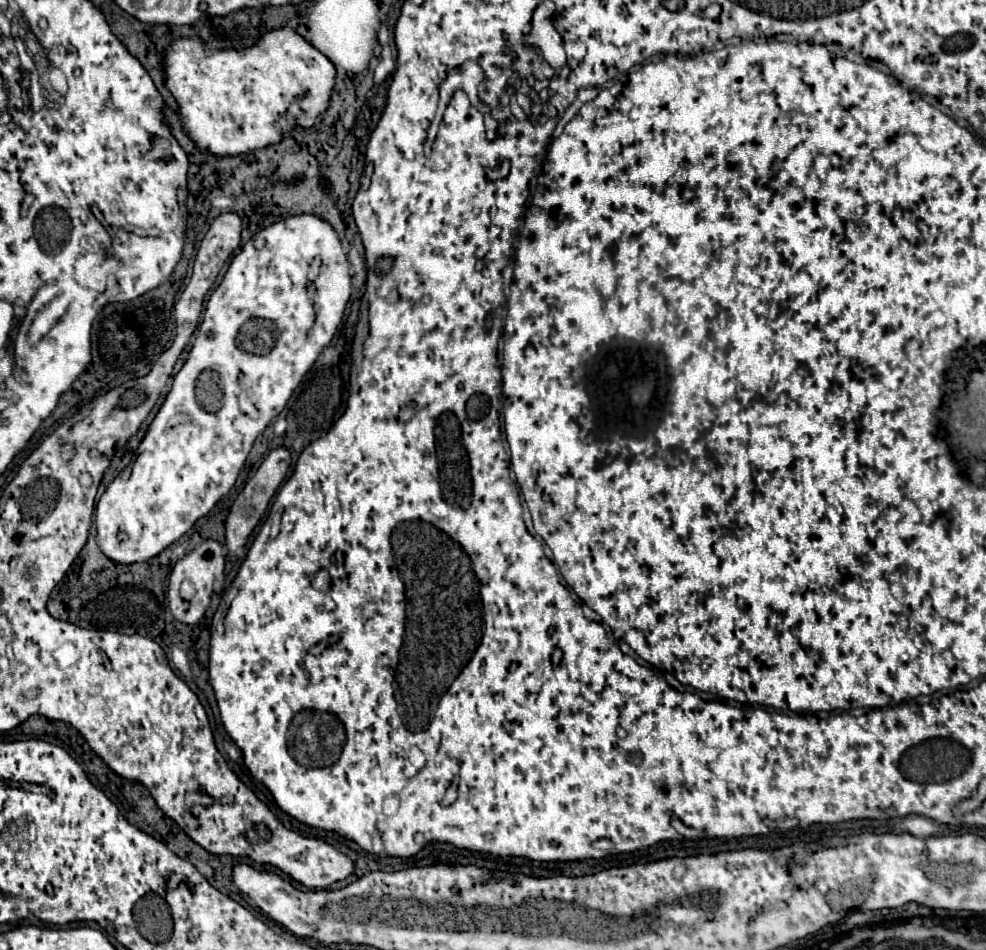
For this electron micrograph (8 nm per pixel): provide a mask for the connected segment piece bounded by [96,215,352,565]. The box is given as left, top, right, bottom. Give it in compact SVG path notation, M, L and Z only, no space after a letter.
M294 215L288 217L280 223L274 223L266 229L262 229L260 233L256 233L242 249L240 253L232 259L222 283L214 289L214 293L210 295L208 303L206 303L206 311L204 311L204 319L200 323L198 329L198 337L192 345L192 351L186 359L186 363L182 365L182 369L176 373L174 381L172 381L172 389L166 395L160 411L156 413L154 421L150 423L140 447L136 449L136 457L132 463L132 471L121 471L120 474L108 485L108 489L104 491L104 495L100 497L98 505L96 505L96 531L98 531L98 547L102 549L102 553L112 559L114 563L138 563L138 561L148 561L152 557L156 557L160 551L164 551L170 543L174 543L176 539L180 539L198 519L207 515L212 508L234 487L236 477L256 441L256 437L266 429L266 425L286 407L292 391L298 387L298 383L302 381L302 377L308 373L308 369L314 365L314 361L318 359L320 351L324 349L324 345L328 345L336 333L336 327L340 325L342 317L344 317L344 309L346 303L350 299L352 293L352 285L350 285L350 267L348 267L348 259L346 253L342 251L342 245L334 233L334 229L320 217L316 215Z

